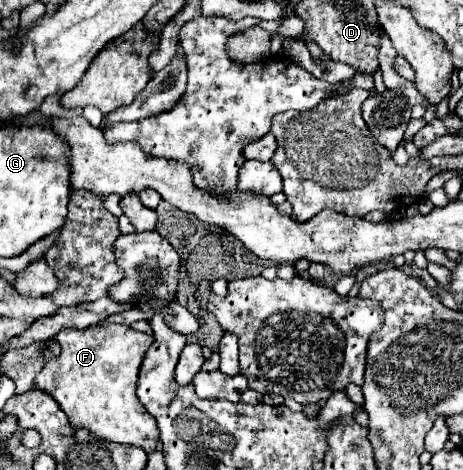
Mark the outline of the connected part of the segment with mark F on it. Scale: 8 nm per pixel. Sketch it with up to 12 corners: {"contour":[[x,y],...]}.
{"contour":[[62,330],[32,388],[72,428],[152,454],[136,382],[154,338]]}

